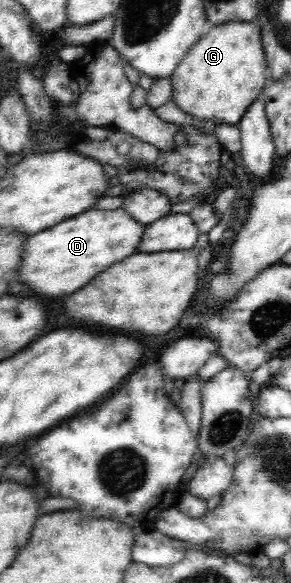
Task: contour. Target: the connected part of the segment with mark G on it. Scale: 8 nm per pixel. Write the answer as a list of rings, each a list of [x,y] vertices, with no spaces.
[[[226,21],[212,25],[172,74],[172,101],[196,120],[239,126],[248,106],[259,100],[270,79],[268,66],[258,22]]]

